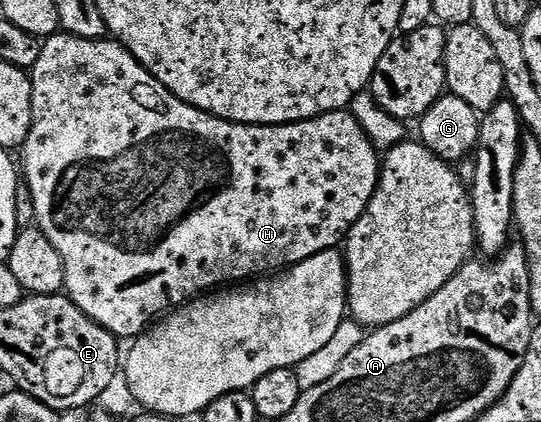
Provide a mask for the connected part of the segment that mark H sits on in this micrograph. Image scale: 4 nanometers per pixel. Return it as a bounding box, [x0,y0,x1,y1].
[20,31,380,339]

